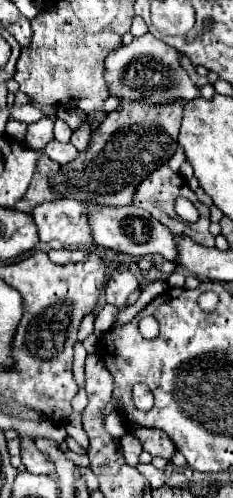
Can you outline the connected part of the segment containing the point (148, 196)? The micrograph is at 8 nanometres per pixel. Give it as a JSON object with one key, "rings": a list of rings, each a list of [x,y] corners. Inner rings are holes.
{"rings":[[[160,165],[154,173],[150,173],[148,177],[144,177],[144,179],[140,181],[140,185],[136,187],[136,193],[134,193],[134,197],[132,197],[132,205],[134,205],[134,207],[140,207],[140,209],[146,209],[152,217],[156,217],[156,219],[158,219],[164,227],[168,227],[174,235],[186,235],[186,237],[190,237],[190,239],[192,239],[194,243],[198,243],[198,245],[214,247],[214,235],[208,231],[208,225],[210,225],[210,209],[196,199],[194,191],[188,187],[186,179],[184,179],[180,173],[170,171],[168,165]],[[176,197],[186,197],[186,199],[190,199],[190,201],[196,205],[196,209],[200,211],[198,223],[186,223],[186,221],[182,221],[182,219],[176,215],[176,211],[174,211],[174,201],[176,201]]]}

